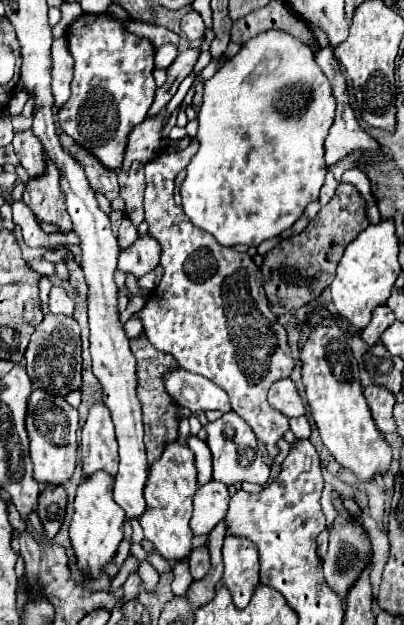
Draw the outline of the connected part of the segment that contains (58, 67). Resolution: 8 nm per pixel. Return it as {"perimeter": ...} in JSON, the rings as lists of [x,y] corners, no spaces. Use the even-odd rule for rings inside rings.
{"perimeter":[[[64,36],[52,40],[52,94],[54,104],[60,108],[70,98],[70,82],[72,82],[72,66],[74,58],[68,50],[68,42]]]}

